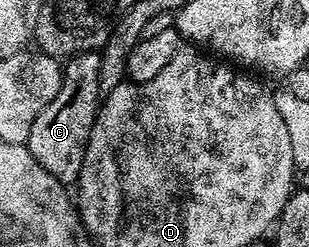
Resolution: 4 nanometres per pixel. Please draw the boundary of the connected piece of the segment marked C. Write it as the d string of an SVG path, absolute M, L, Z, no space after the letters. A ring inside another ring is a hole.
M84 51L78 55L70 55L64 60L61 73L59 93L45 106L43 113L35 117L35 125L31 125L29 142L30 153L58 179L62 185L76 184L81 177L85 164L85 150L97 120L98 110L103 102L103 92L99 81L100 54L96 51Z

